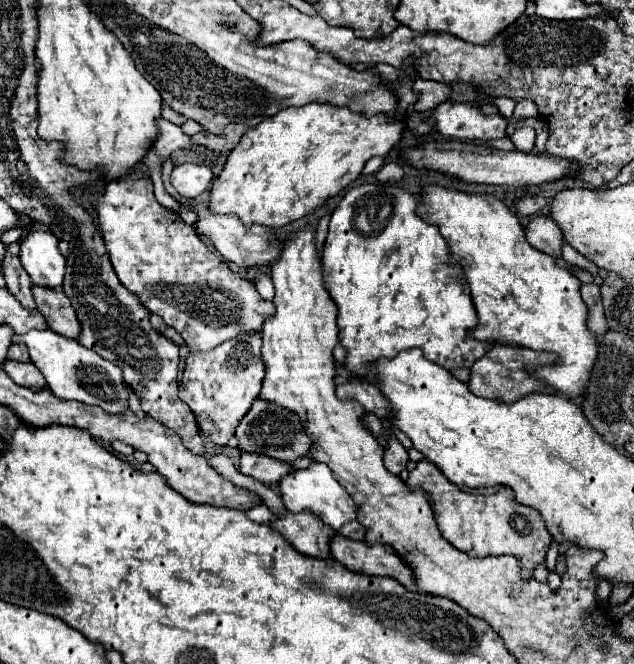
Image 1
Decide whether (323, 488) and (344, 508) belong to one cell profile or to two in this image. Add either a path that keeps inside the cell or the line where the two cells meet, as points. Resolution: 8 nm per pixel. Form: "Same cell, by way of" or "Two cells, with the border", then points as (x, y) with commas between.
Same cell, by way of (344, 497)

